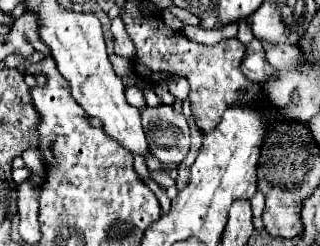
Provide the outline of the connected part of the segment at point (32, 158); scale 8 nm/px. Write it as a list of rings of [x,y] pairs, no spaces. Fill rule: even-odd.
[[[27,148],[23,154],[21,154],[25,166],[29,170],[43,170],[45,172],[45,166],[43,166],[43,158],[39,158],[39,150],[37,148]]]

